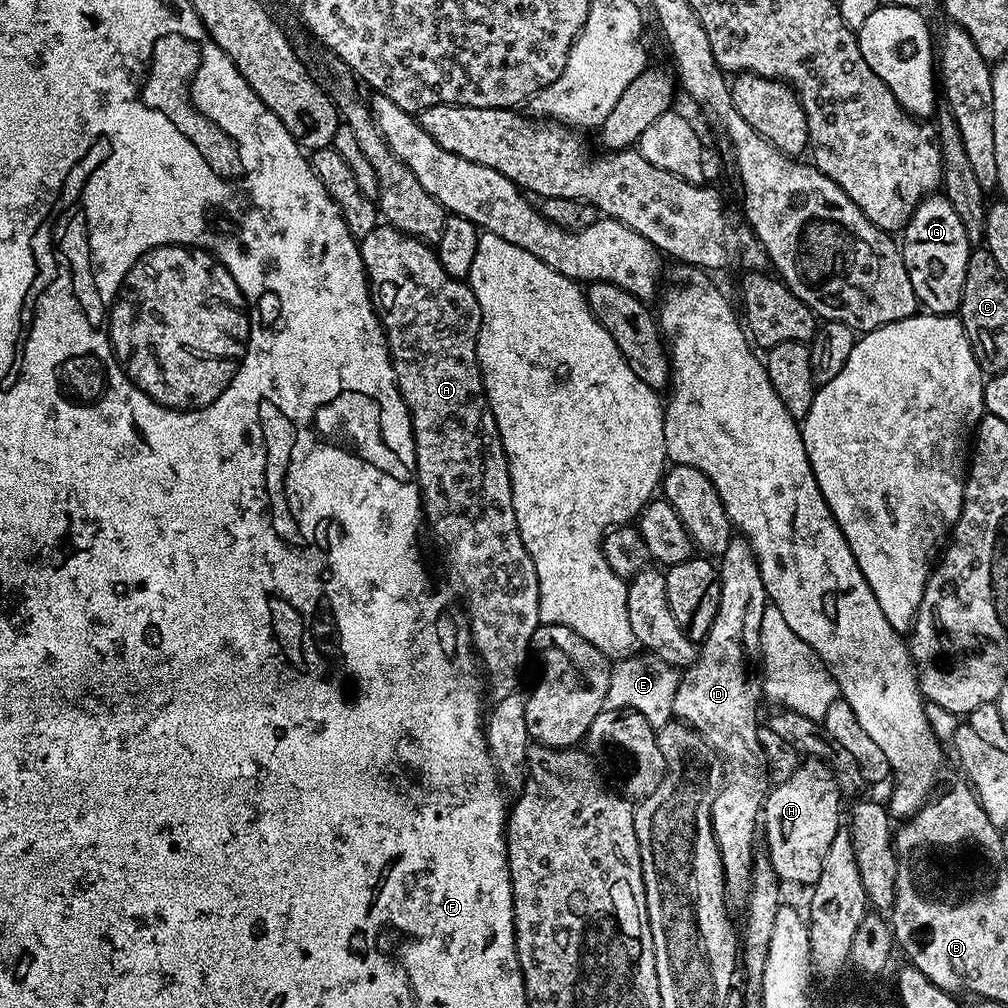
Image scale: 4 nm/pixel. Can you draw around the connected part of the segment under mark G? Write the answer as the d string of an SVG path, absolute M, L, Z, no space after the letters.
M942 194L925 196L919 206L912 212L907 224L902 229L902 251L906 274L910 274L910 286L914 286L914 294L921 305L924 304L929 313L946 316L955 313L960 307L962 298L962 282L966 280L966 262L970 245L968 235L962 226L962 218L954 214L954 206Z

